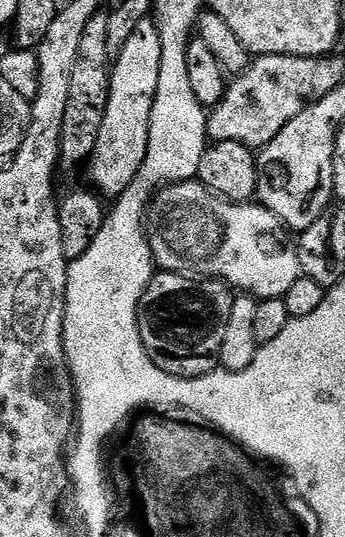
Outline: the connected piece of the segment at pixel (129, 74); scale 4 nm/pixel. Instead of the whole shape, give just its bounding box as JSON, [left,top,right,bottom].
[86,17,161,198]

